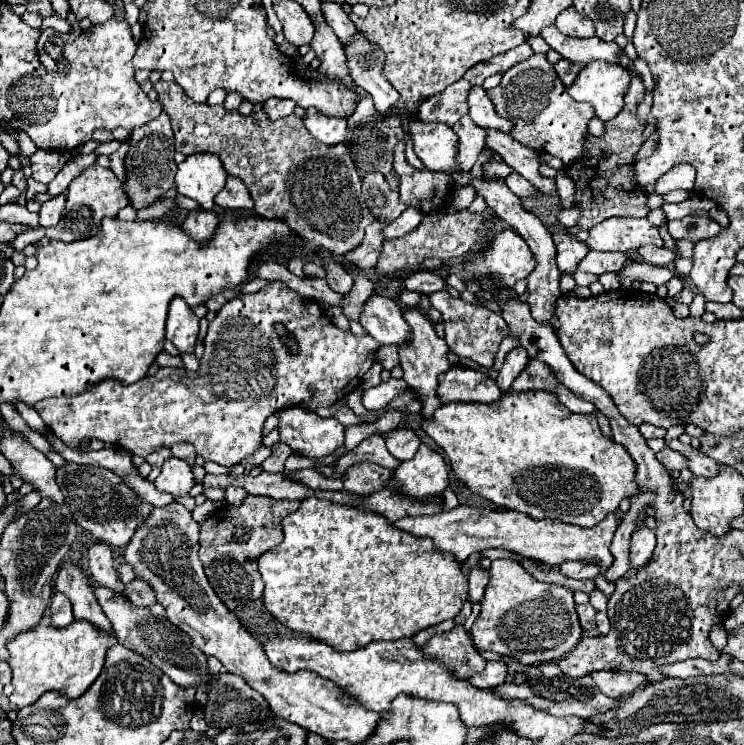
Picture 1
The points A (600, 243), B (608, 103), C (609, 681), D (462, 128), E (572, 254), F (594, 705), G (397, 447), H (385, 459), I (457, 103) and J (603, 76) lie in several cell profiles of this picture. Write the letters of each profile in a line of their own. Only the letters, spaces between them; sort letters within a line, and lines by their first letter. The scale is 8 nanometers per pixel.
A
B J
C
D
E
F
G
H
I

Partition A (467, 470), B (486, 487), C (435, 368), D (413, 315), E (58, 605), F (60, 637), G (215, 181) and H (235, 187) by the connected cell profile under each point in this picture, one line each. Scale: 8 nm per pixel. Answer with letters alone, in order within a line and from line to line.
A B
C D
E
F
G
H

